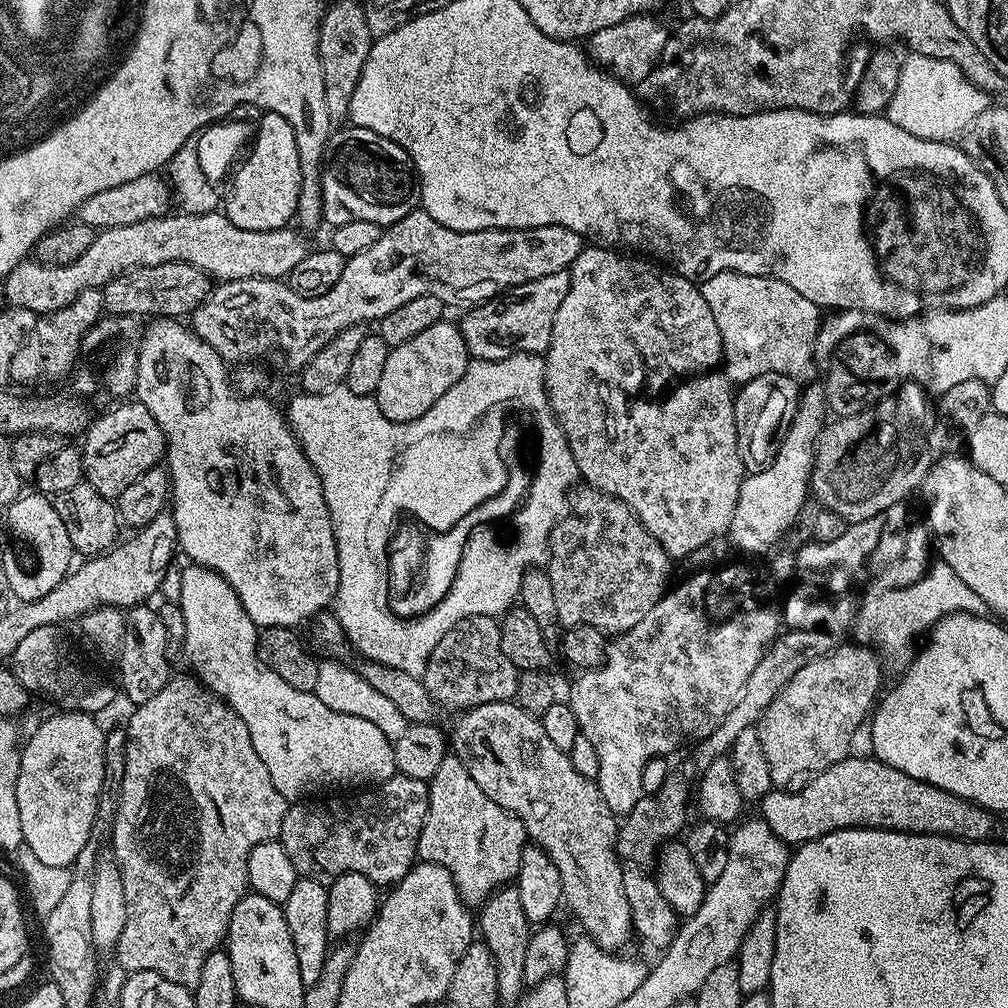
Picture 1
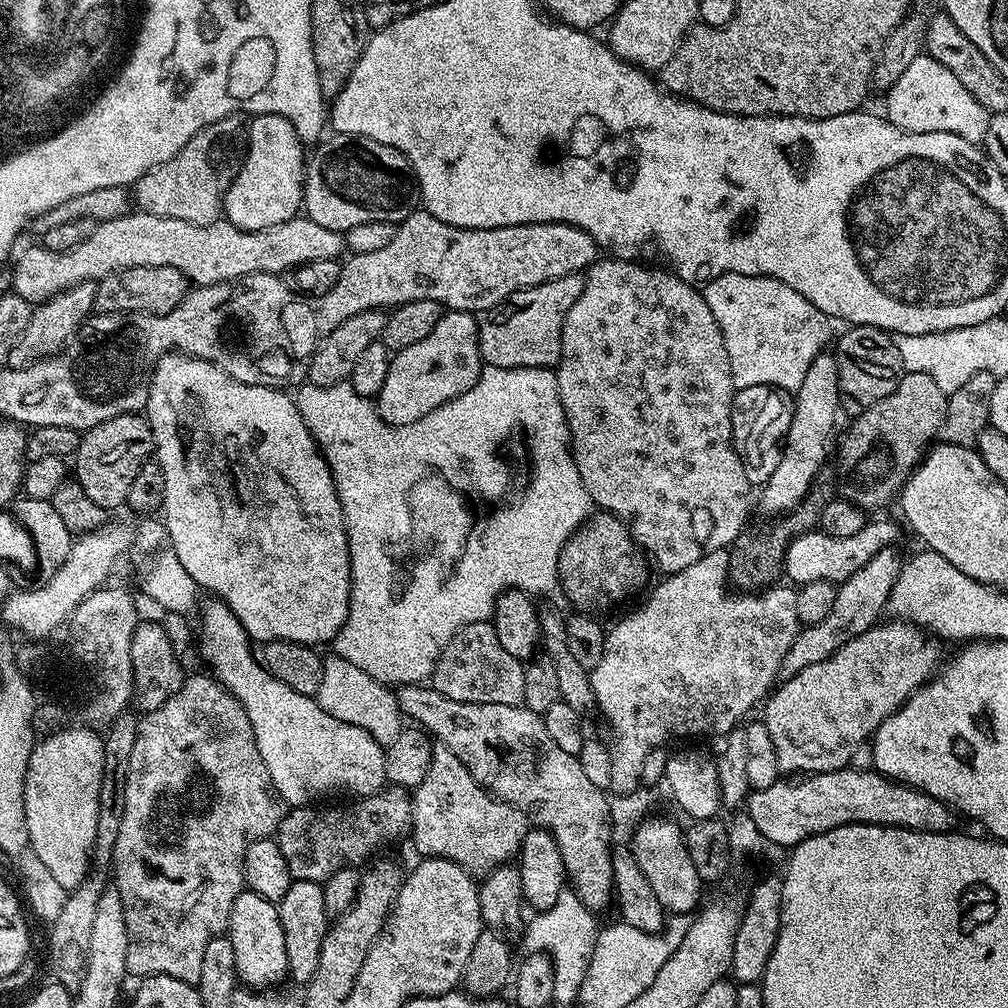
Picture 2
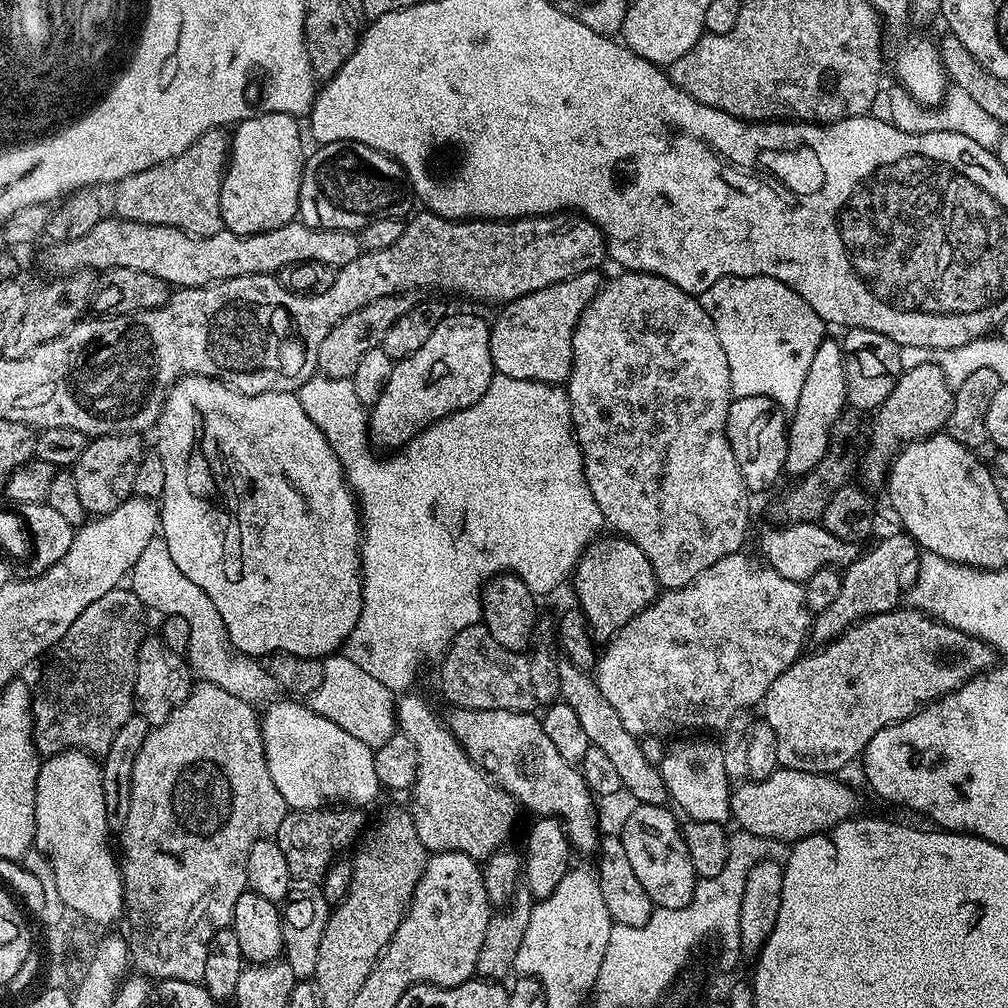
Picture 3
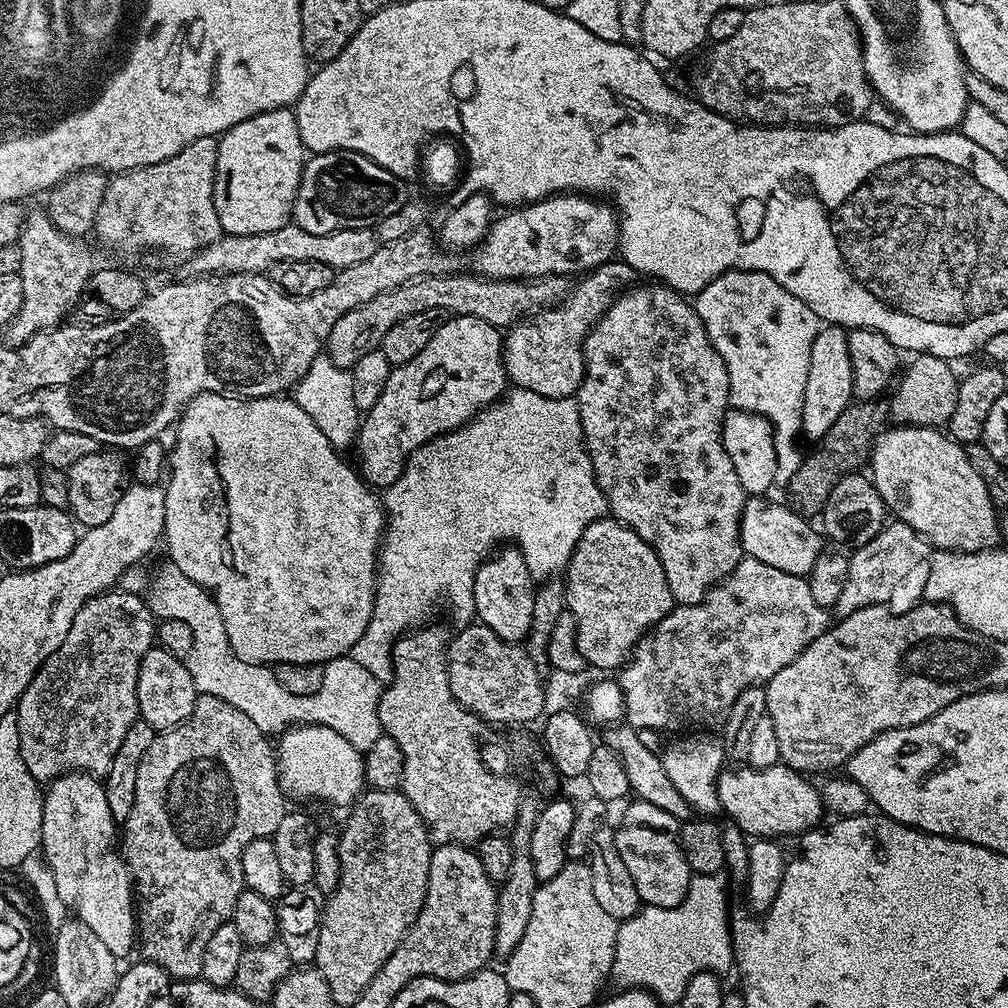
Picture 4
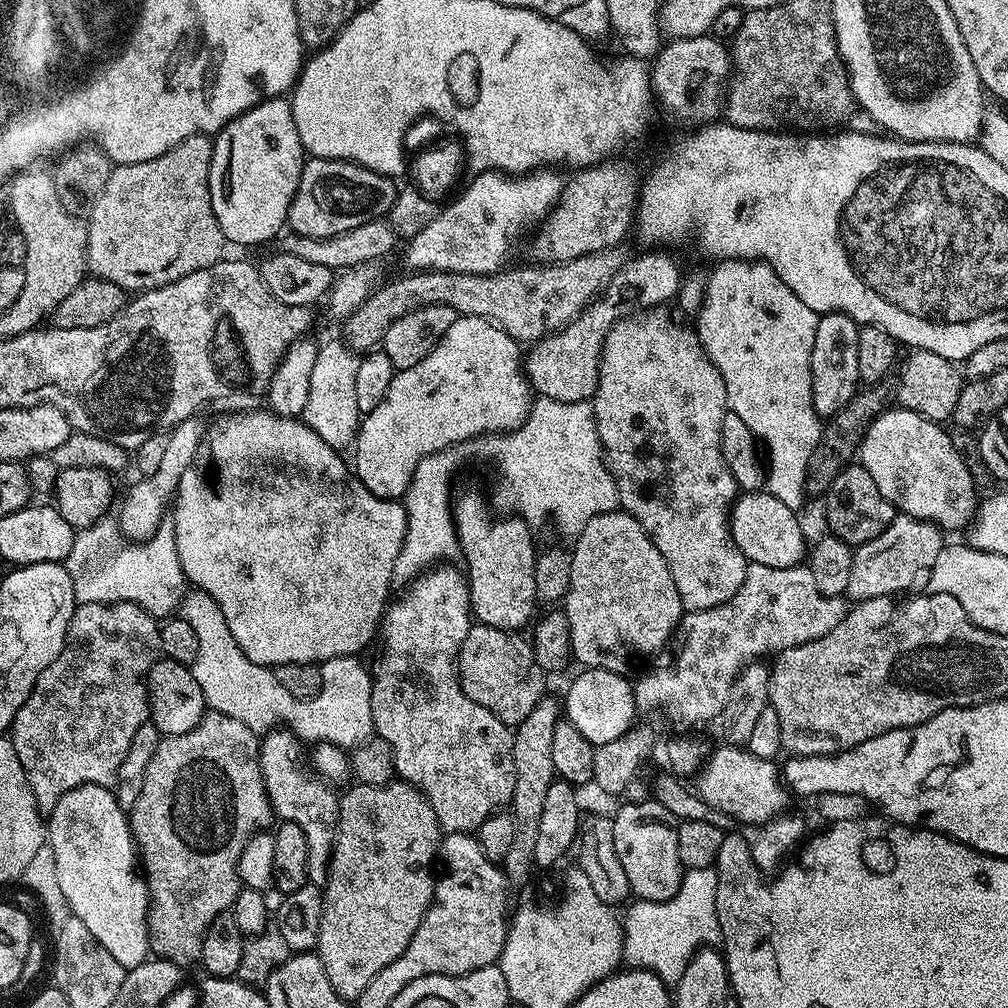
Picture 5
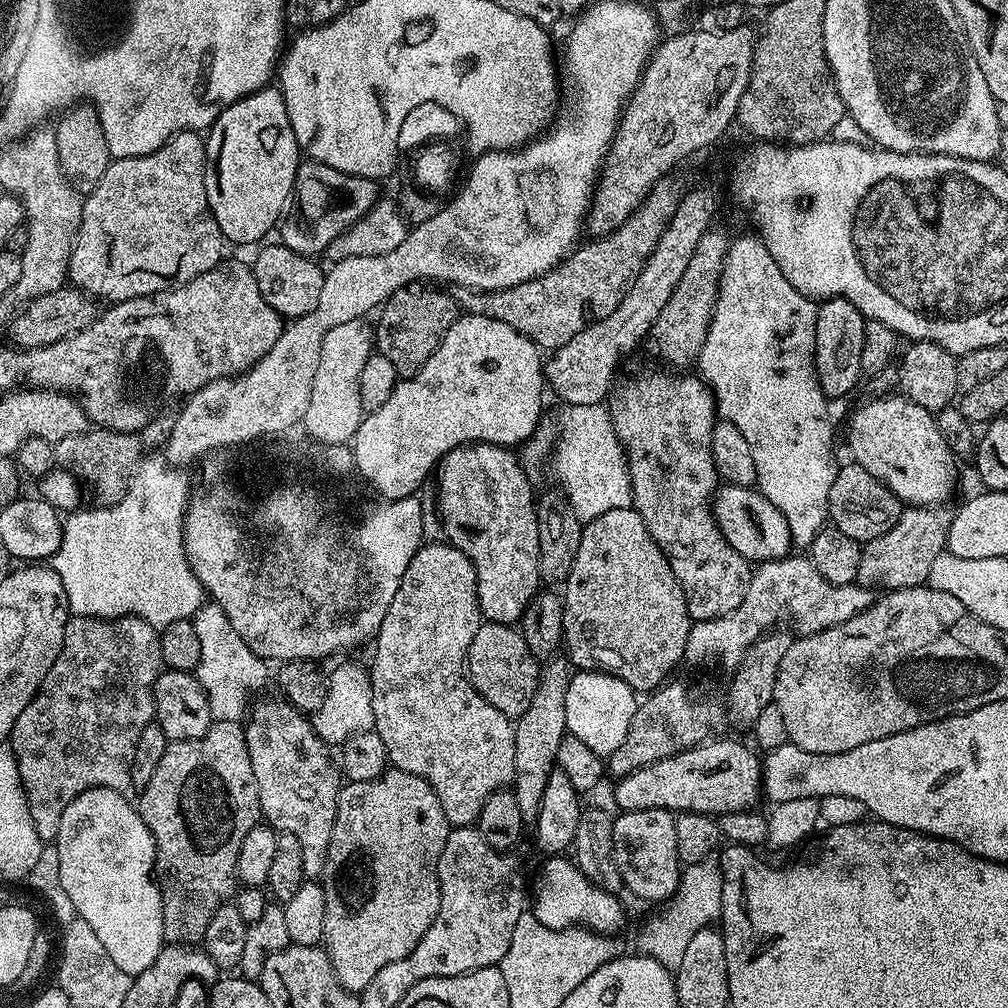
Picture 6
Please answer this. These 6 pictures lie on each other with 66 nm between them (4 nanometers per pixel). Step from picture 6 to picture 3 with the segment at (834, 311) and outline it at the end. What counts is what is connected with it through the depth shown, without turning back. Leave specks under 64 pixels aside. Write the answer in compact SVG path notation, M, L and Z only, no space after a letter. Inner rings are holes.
M826 338L815 352L810 362L810 370L806 370L806 382L802 382L798 406L790 412L790 423L786 428L788 449L784 463L785 473L789 477L804 476L814 470L818 462L822 462L822 454L826 454L826 446L830 442L830 430L841 412L845 411L847 403L844 351L840 348L839 339Z

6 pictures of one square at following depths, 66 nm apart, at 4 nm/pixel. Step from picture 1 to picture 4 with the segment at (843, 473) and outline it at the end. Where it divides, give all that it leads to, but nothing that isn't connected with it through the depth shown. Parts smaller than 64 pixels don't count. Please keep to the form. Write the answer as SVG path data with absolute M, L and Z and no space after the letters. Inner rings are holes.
M916 354L903 369L898 383L895 385L896 393L890 396L890 416L897 425L915 426L917 428L934 428L947 425L954 414L954 402L958 402L960 380L949 361L937 356Z

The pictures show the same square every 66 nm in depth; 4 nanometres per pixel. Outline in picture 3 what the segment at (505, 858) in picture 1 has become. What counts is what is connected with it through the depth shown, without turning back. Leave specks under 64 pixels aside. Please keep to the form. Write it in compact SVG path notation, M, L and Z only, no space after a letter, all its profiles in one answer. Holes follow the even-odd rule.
M404 694L399 697L396 705L396 722L401 733L407 734L414 750L418 754L418 774L416 782L410 789L412 804L410 811L412 821L418 830L418 838L429 853L464 852L473 860L483 861L489 854L509 843L508 835L516 824L518 805L511 794L502 791L481 769L476 767L462 746L454 738L447 723L432 709L432 704L424 696Z

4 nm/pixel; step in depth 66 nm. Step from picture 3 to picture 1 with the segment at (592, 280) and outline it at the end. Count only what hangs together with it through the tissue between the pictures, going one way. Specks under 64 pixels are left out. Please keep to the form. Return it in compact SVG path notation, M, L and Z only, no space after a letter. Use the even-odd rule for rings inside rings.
M568 270L526 282L494 300L469 307L465 311L468 313L458 320L469 353L477 360L501 360L510 358L516 352L547 352L552 341L554 314L558 314L558 306L562 306L566 290L570 290Z

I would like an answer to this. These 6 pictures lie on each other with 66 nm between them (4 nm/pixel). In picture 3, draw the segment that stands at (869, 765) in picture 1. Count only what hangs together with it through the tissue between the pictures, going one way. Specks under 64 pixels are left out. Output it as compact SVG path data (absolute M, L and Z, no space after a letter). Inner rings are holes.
M777 768L770 778L761 780L745 779L731 789L731 819L740 824L745 832L761 836L767 840L782 840L795 842L813 836L819 832L828 833L831 828L838 826L843 820L851 820L857 815L856 792L847 788L842 781L836 780L835 775L821 774L819 772L803 772L793 768Z

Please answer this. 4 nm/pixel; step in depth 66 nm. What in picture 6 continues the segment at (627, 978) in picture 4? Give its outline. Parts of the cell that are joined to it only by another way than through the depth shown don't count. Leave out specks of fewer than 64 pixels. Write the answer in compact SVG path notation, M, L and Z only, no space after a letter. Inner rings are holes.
M709 858L697 864L683 865L680 873L680 885L672 899L663 905L661 912L656 912L640 928L636 936L636 944L641 953L674 970L682 966L682 957L690 938L698 934L698 930L715 925L720 919L722 910L722 870L720 861Z

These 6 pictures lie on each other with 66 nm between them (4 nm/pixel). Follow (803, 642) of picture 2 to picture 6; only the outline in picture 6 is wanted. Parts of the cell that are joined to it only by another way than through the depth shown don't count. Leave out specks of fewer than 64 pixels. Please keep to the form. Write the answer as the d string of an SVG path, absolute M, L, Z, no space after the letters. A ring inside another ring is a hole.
M908 506L898 522L878 538L867 541L860 549L857 581L865 586L882 584L886 590L919 588L927 581L934 558L945 552L950 534L953 509L948 506Z

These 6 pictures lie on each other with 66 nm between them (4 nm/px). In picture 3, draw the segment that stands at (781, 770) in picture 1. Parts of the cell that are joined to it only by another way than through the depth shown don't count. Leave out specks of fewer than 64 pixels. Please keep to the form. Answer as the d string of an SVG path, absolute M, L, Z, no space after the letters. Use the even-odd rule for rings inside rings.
M900 606L891 612L868 616L860 623L853 624L841 636L828 641L816 651L820 652L810 653L811 651L809 651L807 654L801 655L800 659L795 660L785 672L778 674L778 678L774 678L770 690L766 690L762 701L762 709L764 708L762 719L770 722L770 727L774 729L774 735L778 737L778 762L781 768L793 768L803 772L819 772L821 774L839 773L839 768L846 767L855 756L857 759L863 753L870 738L874 738L874 734L878 734L878 730L882 730L888 724L896 724L900 720L910 718L917 712L918 706L931 704L932 701L938 700L946 694L956 692L968 680L974 679L981 672L993 667L998 660L997 653L986 642L982 642L962 630L954 630L954 626L934 620L931 616L925 616L924 613L916 611L911 606Z

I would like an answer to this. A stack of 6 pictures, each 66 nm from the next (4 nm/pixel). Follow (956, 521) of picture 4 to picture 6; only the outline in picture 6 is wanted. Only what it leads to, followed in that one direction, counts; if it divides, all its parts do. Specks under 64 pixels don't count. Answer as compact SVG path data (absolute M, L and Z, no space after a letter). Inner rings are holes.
M893 394L872 398L852 416L848 424L848 448L852 451L851 459L861 464L874 478L883 480L884 485L908 506L940 506L955 493L958 488L957 457L953 456L942 430L938 430L933 413L918 406L903 394Z

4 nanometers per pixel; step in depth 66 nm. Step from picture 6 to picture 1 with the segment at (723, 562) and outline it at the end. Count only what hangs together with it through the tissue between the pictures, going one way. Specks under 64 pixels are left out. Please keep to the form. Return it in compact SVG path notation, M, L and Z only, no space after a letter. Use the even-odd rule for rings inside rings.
M612 246L584 247L572 263L570 290L566 290L566 298L562 298L558 314L554 314L552 341L543 357L548 404L566 434L566 442L576 459L579 479L584 480L587 487L595 488L605 496L611 496L613 500L620 500L630 506L642 526L646 526L646 530L654 534L662 550L666 550L666 554L673 558L688 556L727 533L730 518L734 518L734 510L738 506L738 494L742 490L746 473L742 458L738 454L738 434L734 422L734 385L722 367L722 334L718 334L718 322L714 322L714 314L710 306L706 306L706 298L702 298L699 287L693 281L651 259L637 258Z

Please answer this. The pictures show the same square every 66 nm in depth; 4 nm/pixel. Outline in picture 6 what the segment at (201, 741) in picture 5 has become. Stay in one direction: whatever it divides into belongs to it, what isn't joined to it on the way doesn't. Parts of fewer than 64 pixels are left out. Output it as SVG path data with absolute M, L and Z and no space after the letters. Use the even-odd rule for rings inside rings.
M217 719L210 727L208 733L201 740L173 740L162 754L162 762L150 774L150 782L139 793L138 811L140 817L146 822L150 834L156 843L156 867L155 875L160 885L160 897L164 907L164 938L168 944L183 944L185 946L196 946L201 943L206 934L206 926L210 926L210 918L214 918L214 910L218 906L229 903L233 899L238 888L236 879L236 863L238 862L238 850L246 839L246 834L255 824L261 823L260 803L258 802L258 782L254 782L254 766L250 762L250 750L246 746L243 727L235 720Z

